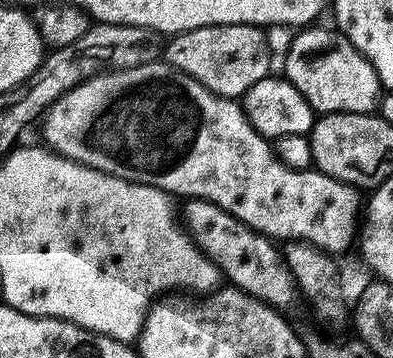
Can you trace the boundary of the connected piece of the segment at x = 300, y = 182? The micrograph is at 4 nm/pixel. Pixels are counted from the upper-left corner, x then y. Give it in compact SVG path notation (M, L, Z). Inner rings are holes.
M155 64L139 65L133 69L113 69L96 74L88 81L84 81L78 87L74 87L66 95L62 95L53 105L48 106L46 110L46 133L44 135L47 148L55 151L59 156L88 166L90 169L97 169L100 173L108 173L111 177L120 177L124 181L130 181L137 185L153 185L156 189L164 190L165 194L173 195L178 193L182 199L203 199L213 201L218 207L222 207L231 217L243 225L249 225L257 233L264 234L269 239L281 237L281 242L306 241L309 245L315 245L318 249L323 249L333 255L341 255L352 245L352 240L357 240L358 229L356 233L356 224L362 221L362 205L360 209L361 190L354 185L347 185L341 181L335 181L332 177L317 171L315 168L306 170L287 169L287 167L278 160L273 146L269 144L261 133L248 121L244 115L243 108L235 100L226 97L217 97L202 83L198 83L190 75L179 73L178 70L171 67L160 69L156 73Z

